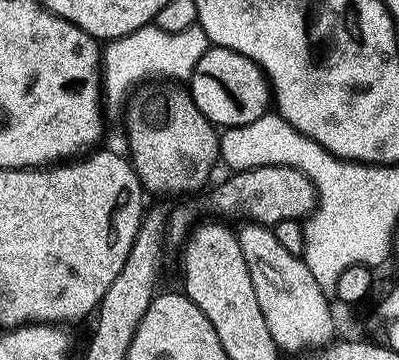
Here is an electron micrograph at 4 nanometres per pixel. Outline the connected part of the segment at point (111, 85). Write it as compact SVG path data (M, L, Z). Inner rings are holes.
M152 23L129 35L106 42L101 53L101 89L106 104L122 106L128 100L127 92L150 77L190 78L197 67L197 59L205 55L208 47L205 31L198 23L183 31L163 31Z

